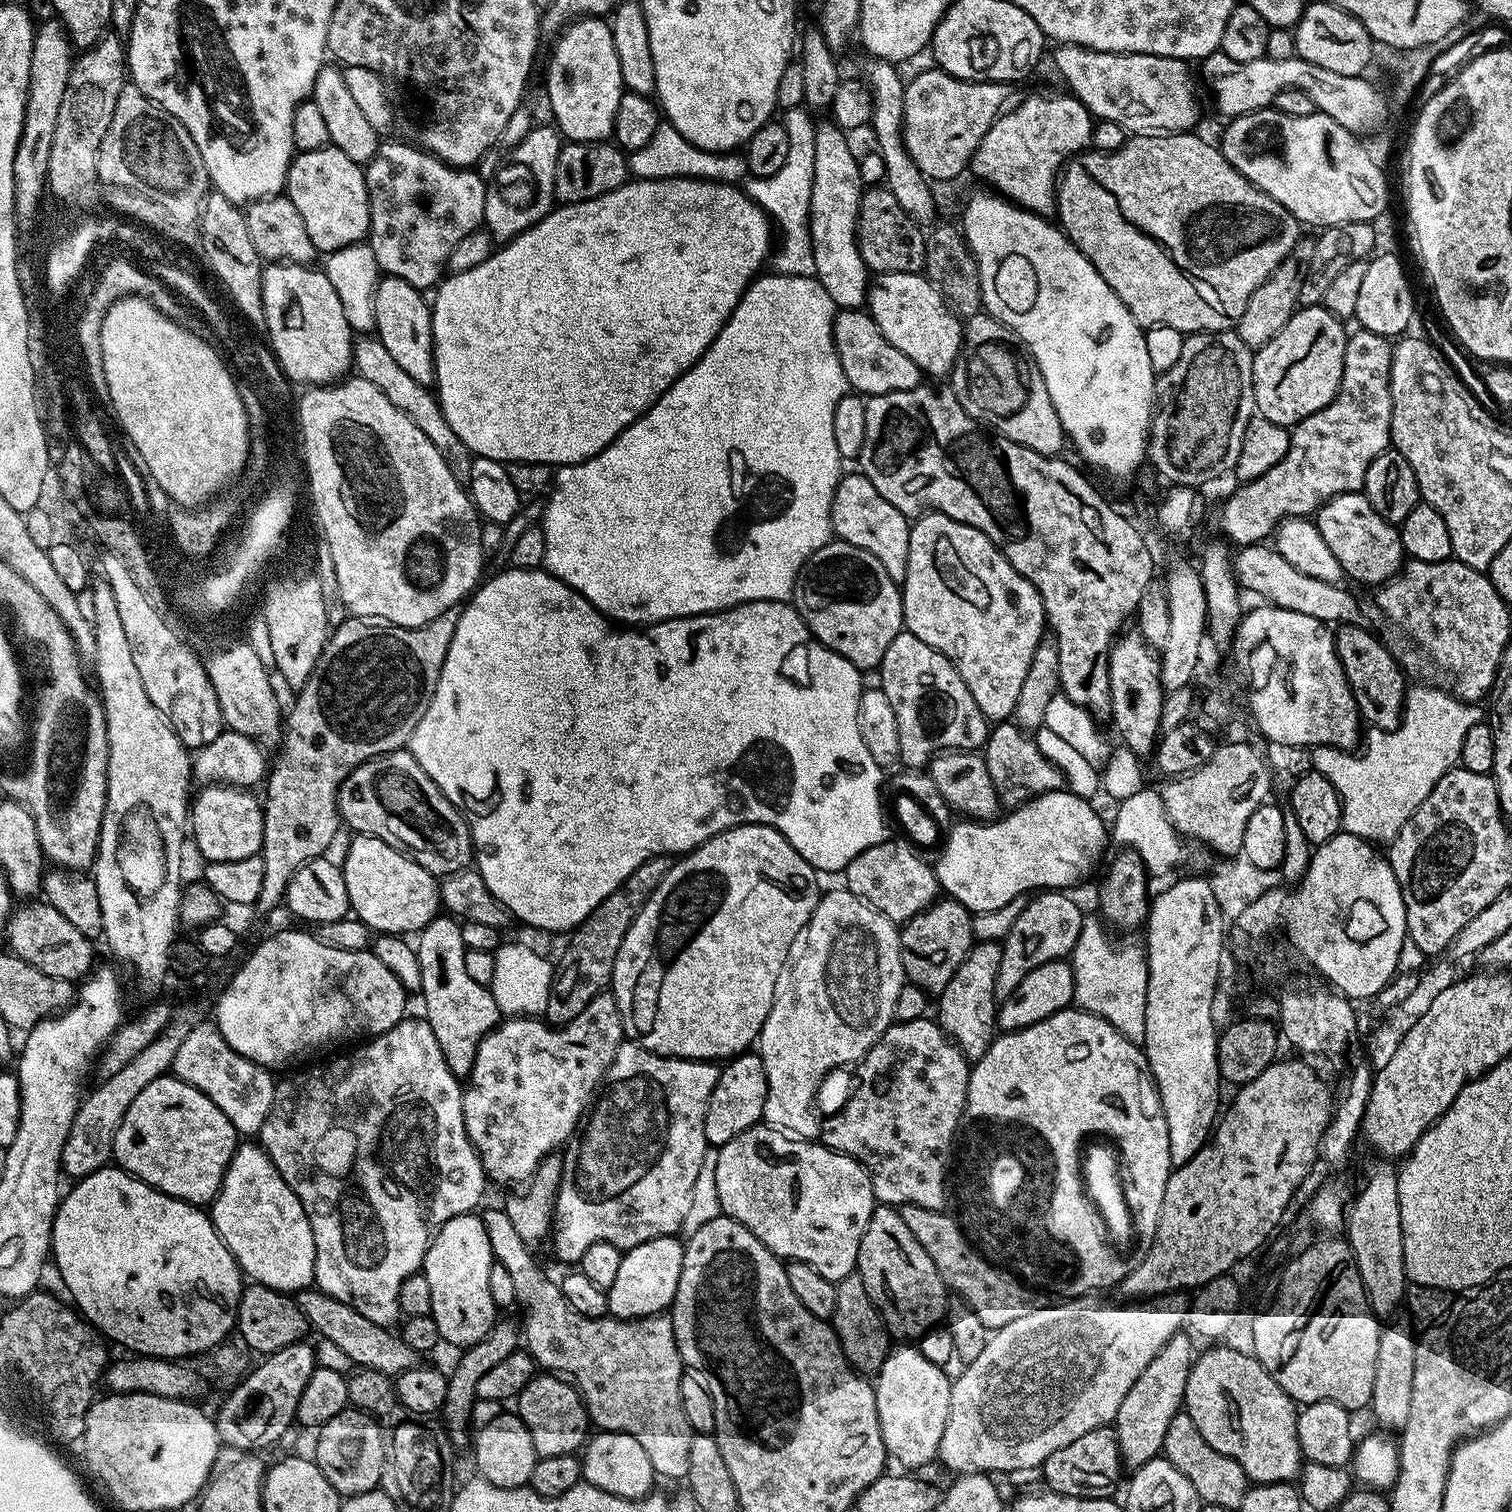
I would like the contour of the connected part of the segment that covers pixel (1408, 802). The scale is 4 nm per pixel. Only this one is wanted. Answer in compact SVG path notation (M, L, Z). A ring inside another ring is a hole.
M1421 683L1412 687L1407 689L1404 697L1402 722L1394 731L1383 732L1369 727L1363 737L1362 747L1357 752L1335 746L1320 746L1315 749L1315 771L1321 772L1340 795L1342 828L1351 836L1369 842L1377 842L1376 840L1391 842L1402 830L1402 826L1406 826L1414 810L1422 806L1430 790L1434 790L1438 778L1442 778L1442 774L1446 774L1461 763L1462 737L1469 733L1475 724L1485 719L1485 709L1483 712L1479 703L1468 704L1452 693L1445 692L1443 688L1434 688L1431 684Z

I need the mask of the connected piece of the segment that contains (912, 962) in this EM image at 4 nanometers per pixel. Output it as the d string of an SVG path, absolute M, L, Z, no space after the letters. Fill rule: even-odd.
M940 898L914 918L903 921L899 933L905 981L923 988L929 997L939 997L940 992L950 986L950 978L954 978L958 966L962 966L966 954L972 948L972 917L973 914L958 901Z

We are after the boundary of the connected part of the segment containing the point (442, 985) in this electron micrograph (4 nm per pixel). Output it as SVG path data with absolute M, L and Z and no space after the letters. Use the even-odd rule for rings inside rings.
M444 914L435 920L431 920L426 928L418 933L418 951L420 953L420 969L422 970L422 986L420 992L428 999L428 1013L426 1019L430 1030L436 1032L438 1046L444 1050L446 1066L457 1078L464 1078L472 1073L476 1047L482 1042L485 1032L491 1032L493 1027L502 1020L500 1007L492 1000L491 991L486 990L485 985L476 984L470 978L466 978L466 958L464 957L464 943L460 937L461 921L451 915Z

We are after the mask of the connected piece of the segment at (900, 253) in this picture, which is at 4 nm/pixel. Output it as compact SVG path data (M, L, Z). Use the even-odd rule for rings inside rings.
M872 186L863 193L857 214L856 244L866 267L876 274L920 272L926 258L926 236L921 225L898 206L898 198L886 186Z

